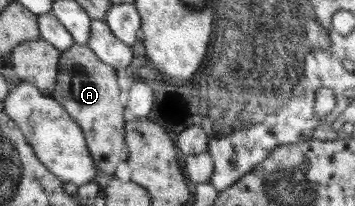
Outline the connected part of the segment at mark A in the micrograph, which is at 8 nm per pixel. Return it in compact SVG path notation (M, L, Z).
M73 43L62 51L56 85L51 96L70 114L83 129L86 145L95 168L113 175L117 166L126 161L127 150L123 119L123 104L119 99L116 67L101 62L87 46Z

